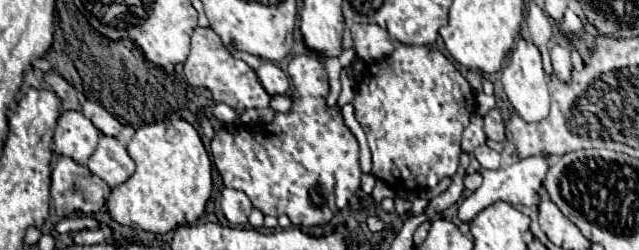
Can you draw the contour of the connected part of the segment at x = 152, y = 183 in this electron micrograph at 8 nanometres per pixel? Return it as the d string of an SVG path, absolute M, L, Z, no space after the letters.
M175 118L159 124L145 124L135 132L133 140L127 144L127 152L135 160L137 170L127 182L113 188L111 196L107 198L107 210L115 222L135 230L167 234L169 230L175 230L181 224L195 224L201 218L201 214L205 212L205 204L212 193L213 164L203 148L197 130L189 122Z

